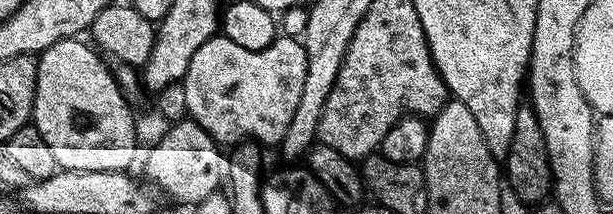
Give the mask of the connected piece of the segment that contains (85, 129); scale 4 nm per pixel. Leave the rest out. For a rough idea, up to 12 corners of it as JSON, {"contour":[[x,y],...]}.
{"contour":[[92,45],[41,51],[32,129],[60,169],[128,171],[137,126]]}

